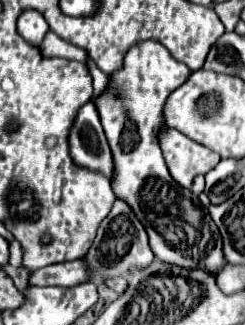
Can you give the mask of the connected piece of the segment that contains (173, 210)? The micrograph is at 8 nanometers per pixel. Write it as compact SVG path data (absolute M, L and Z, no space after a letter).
M144 40L126 52L122 68L110 74L106 90L100 96L94 96L92 102L114 154L114 194L128 202L144 224L154 256L184 268L220 272L226 264L220 232L198 196L172 180L156 140L164 122L166 98L182 86L188 76L190 70L174 60L166 46L156 40Z

